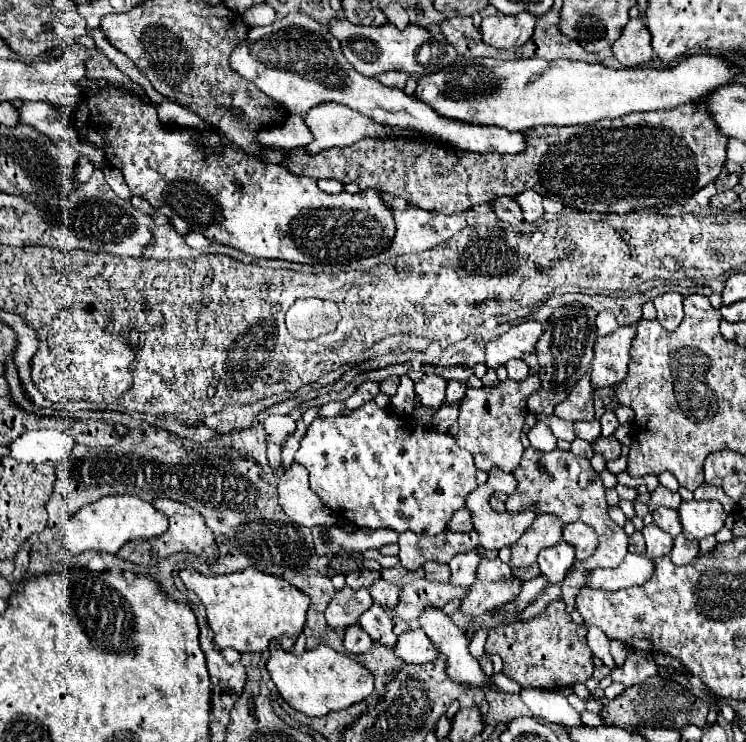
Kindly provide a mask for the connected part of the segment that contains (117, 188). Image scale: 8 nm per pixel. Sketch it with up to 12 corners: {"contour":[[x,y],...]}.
{"contour":[[106,166],[104,178],[108,186],[120,196],[130,198],[130,190],[122,174]]}

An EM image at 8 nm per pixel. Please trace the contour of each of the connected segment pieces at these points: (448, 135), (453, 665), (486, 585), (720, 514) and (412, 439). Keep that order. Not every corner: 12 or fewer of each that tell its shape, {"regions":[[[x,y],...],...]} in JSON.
{"regions":[[[328,26],[250,28],[230,66],[290,114],[340,102],[460,150],[516,154],[520,132],[468,126],[362,76]],[[428,606],[416,624],[446,656],[446,672],[482,688],[488,676],[448,614]],[[524,580],[474,582],[460,610],[470,616],[502,608]],[[716,500],[682,502],[688,540],[716,534],[726,512]],[[380,408],[294,462],[360,528],[436,536],[478,488],[456,438]]]}

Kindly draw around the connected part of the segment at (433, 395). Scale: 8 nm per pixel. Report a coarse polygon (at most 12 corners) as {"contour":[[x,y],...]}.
{"contour":[[428,374],[416,382],[424,406],[440,408],[446,378]]}

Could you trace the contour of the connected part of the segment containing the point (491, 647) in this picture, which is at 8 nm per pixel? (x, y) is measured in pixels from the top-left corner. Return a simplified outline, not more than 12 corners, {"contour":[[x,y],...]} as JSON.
{"contour":[[560,600],[490,630],[486,652],[522,690],[594,672],[586,626]]}

